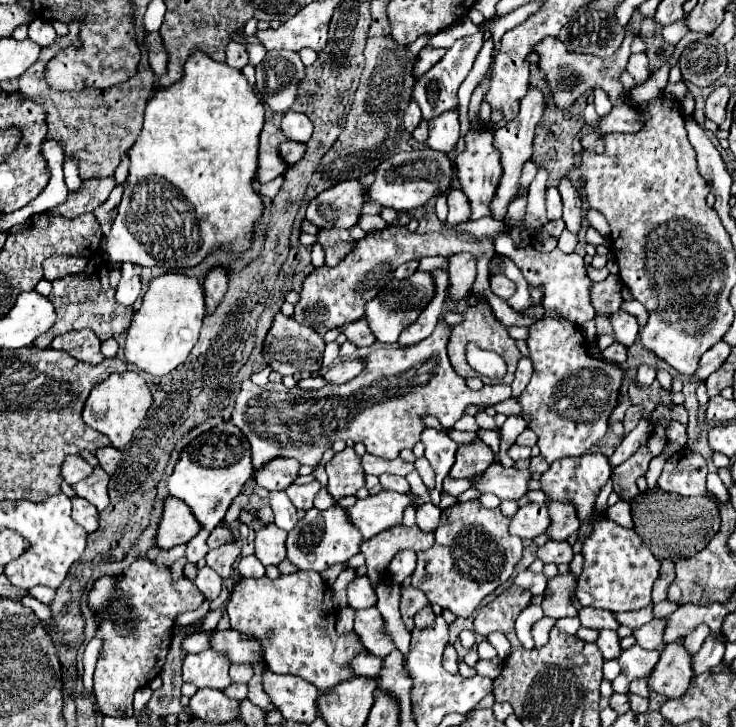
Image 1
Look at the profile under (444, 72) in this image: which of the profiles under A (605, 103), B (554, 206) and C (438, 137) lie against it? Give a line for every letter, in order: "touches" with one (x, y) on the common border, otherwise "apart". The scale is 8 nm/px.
A: apart
B: apart
C: touches (442, 112)

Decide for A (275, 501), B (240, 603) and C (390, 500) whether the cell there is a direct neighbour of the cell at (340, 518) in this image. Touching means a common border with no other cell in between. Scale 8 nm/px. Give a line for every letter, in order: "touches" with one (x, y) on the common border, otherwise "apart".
A: touches (294, 526)
B: touches (309, 570)
C: touches (353, 525)

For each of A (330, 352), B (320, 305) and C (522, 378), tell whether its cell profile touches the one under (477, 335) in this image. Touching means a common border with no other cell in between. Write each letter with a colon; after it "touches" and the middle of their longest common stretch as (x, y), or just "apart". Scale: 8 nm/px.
A: apart
B: touches (495, 316)
C: touches (515, 369)

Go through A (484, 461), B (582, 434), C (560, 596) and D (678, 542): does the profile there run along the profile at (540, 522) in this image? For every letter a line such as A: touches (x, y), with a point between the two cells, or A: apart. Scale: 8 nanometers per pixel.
A: apart
B: apart
C: apart
D: apart

